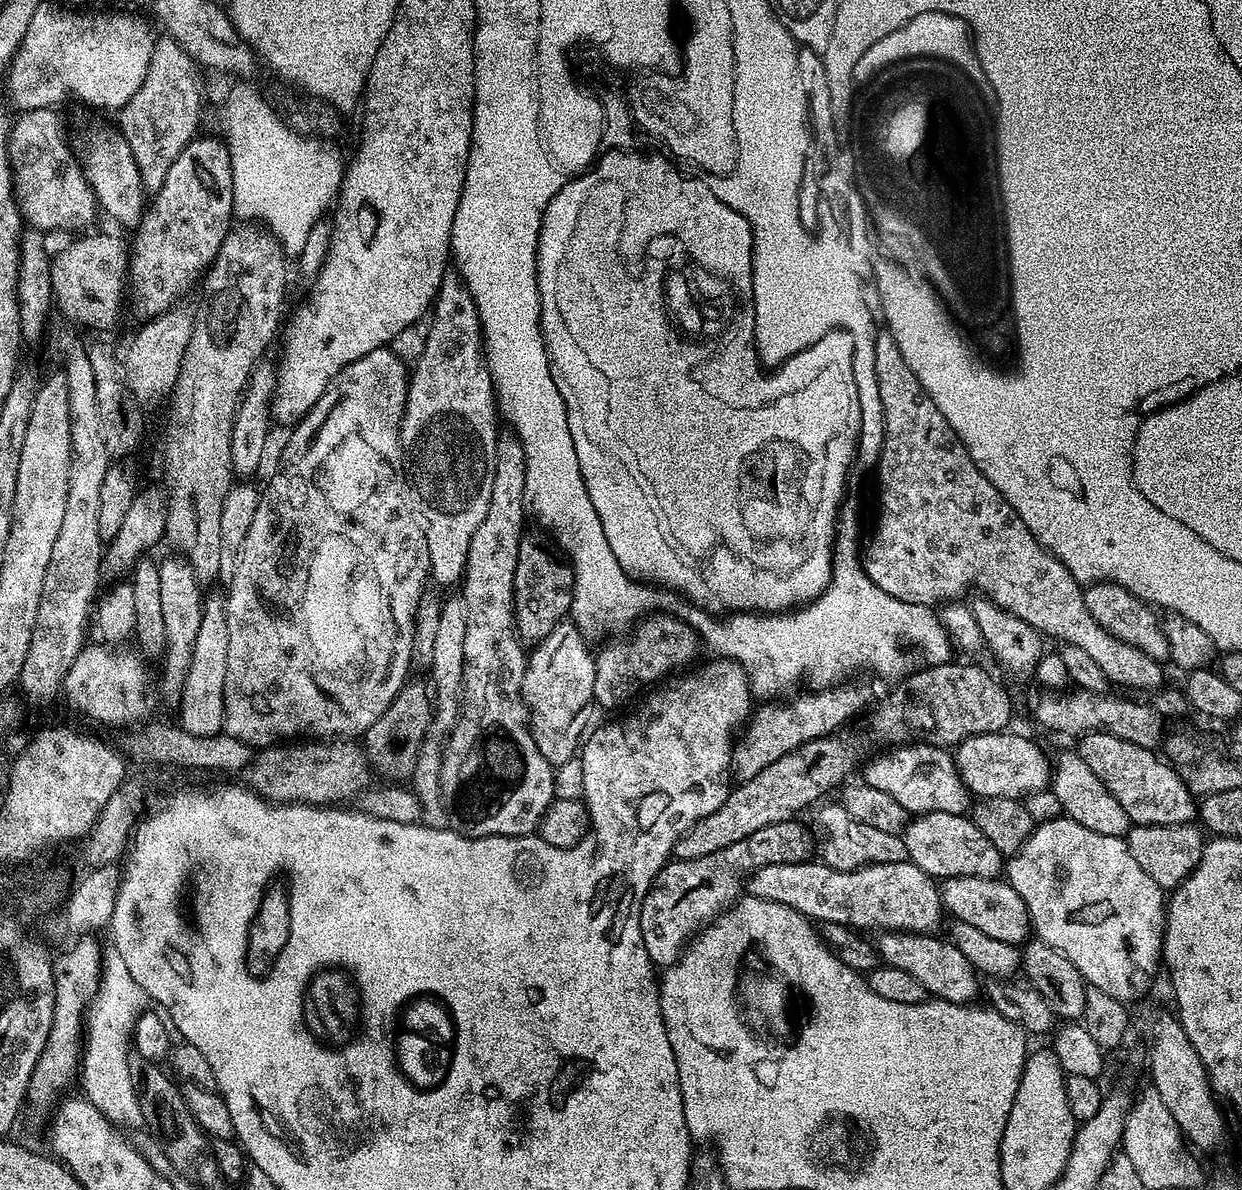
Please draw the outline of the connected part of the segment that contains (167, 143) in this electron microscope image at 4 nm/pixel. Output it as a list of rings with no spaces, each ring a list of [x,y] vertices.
[[[164,34],[155,41],[153,53],[150,56],[149,66],[146,69],[146,78],[142,81],[142,86],[138,87],[138,92],[119,109],[120,124],[118,131],[124,135],[134,158],[138,162],[140,177],[144,183],[145,193],[155,194],[166,182],[166,173],[170,171],[170,166],[174,166],[174,158],[182,154],[182,150],[197,135],[196,126],[200,122],[200,111],[204,108],[204,84],[200,81],[201,69],[186,50],[172,37]]]

